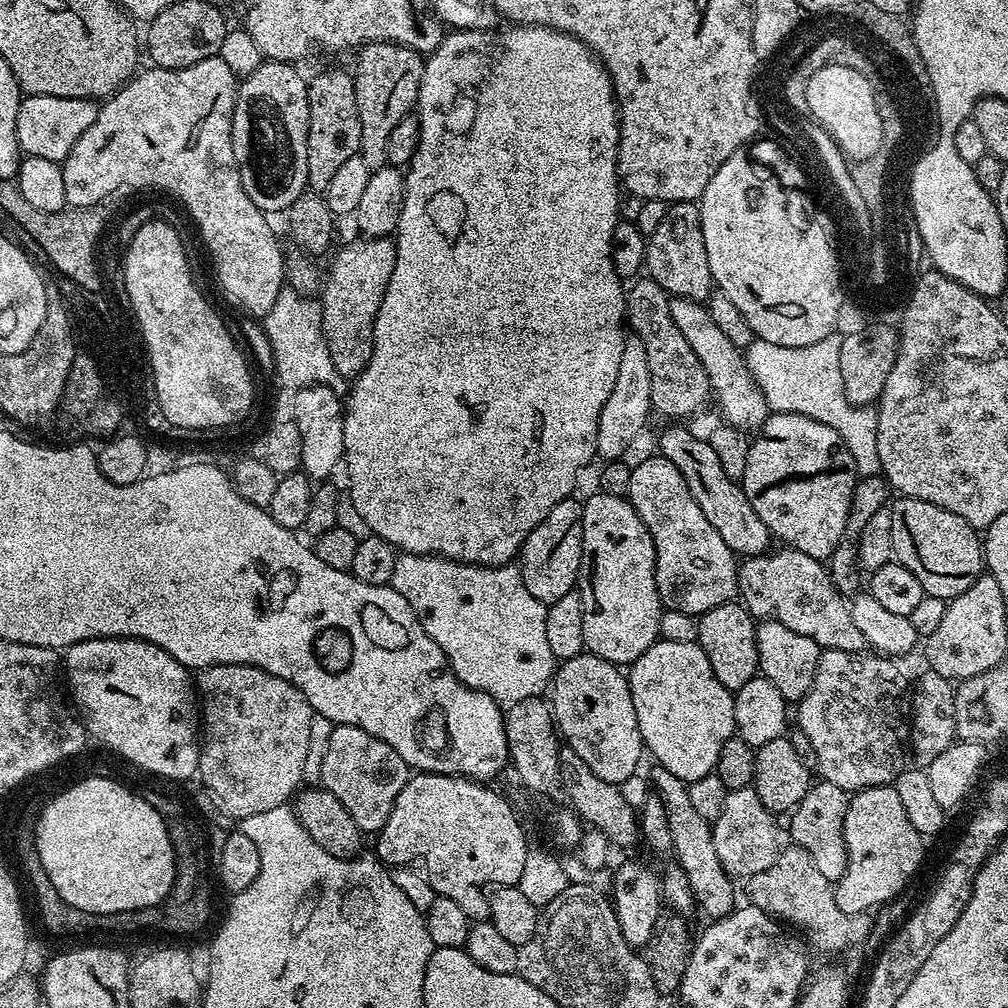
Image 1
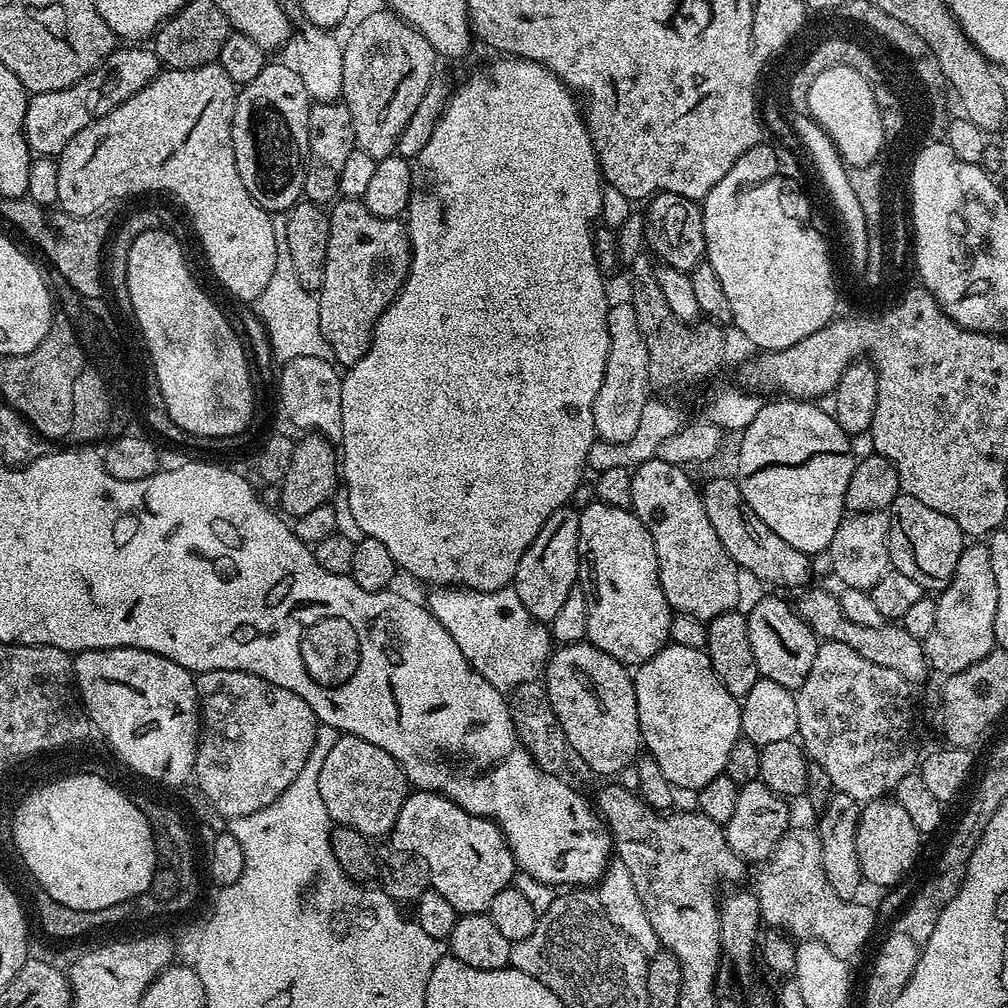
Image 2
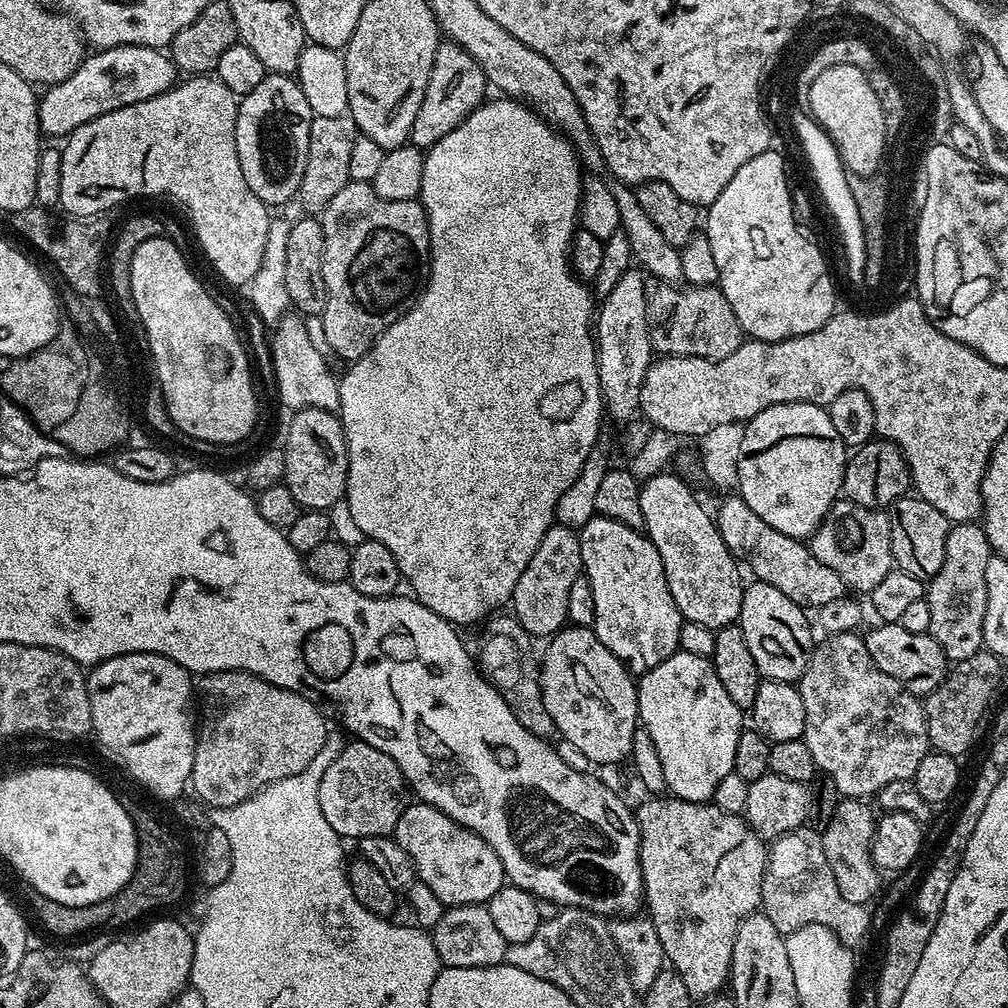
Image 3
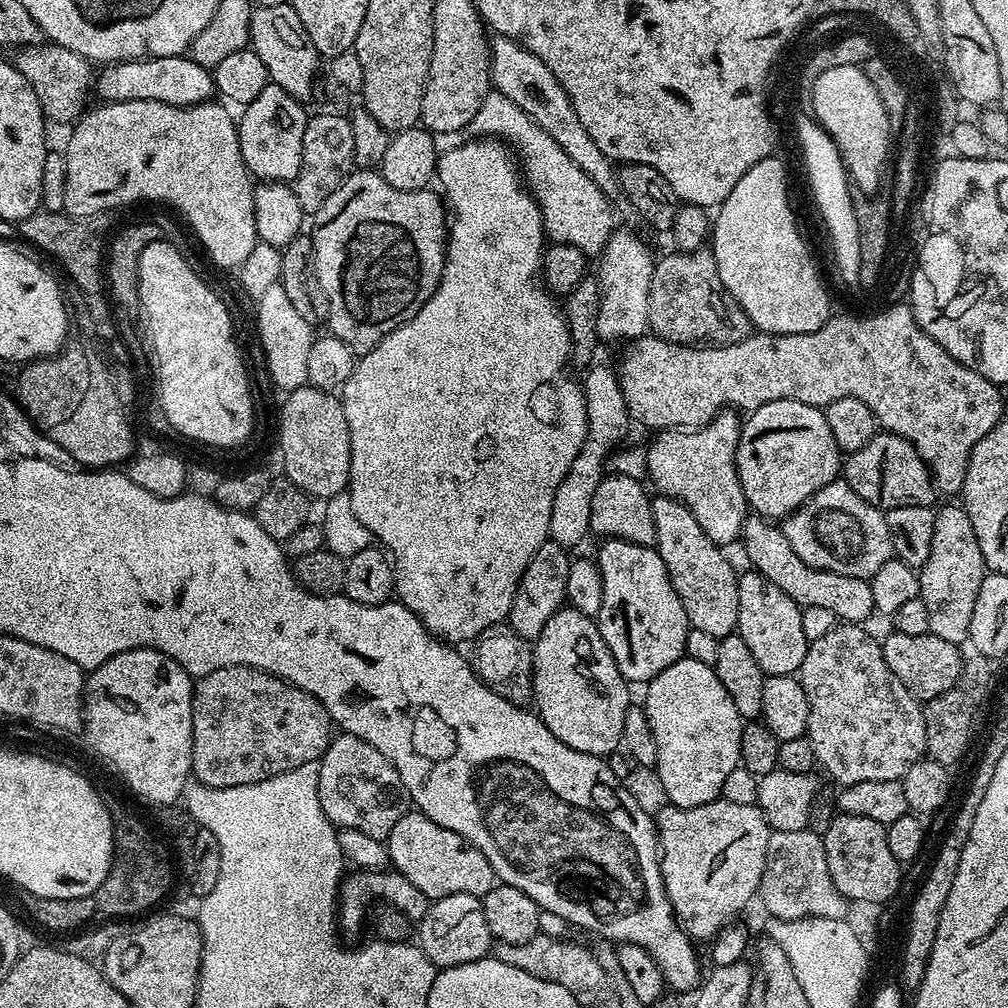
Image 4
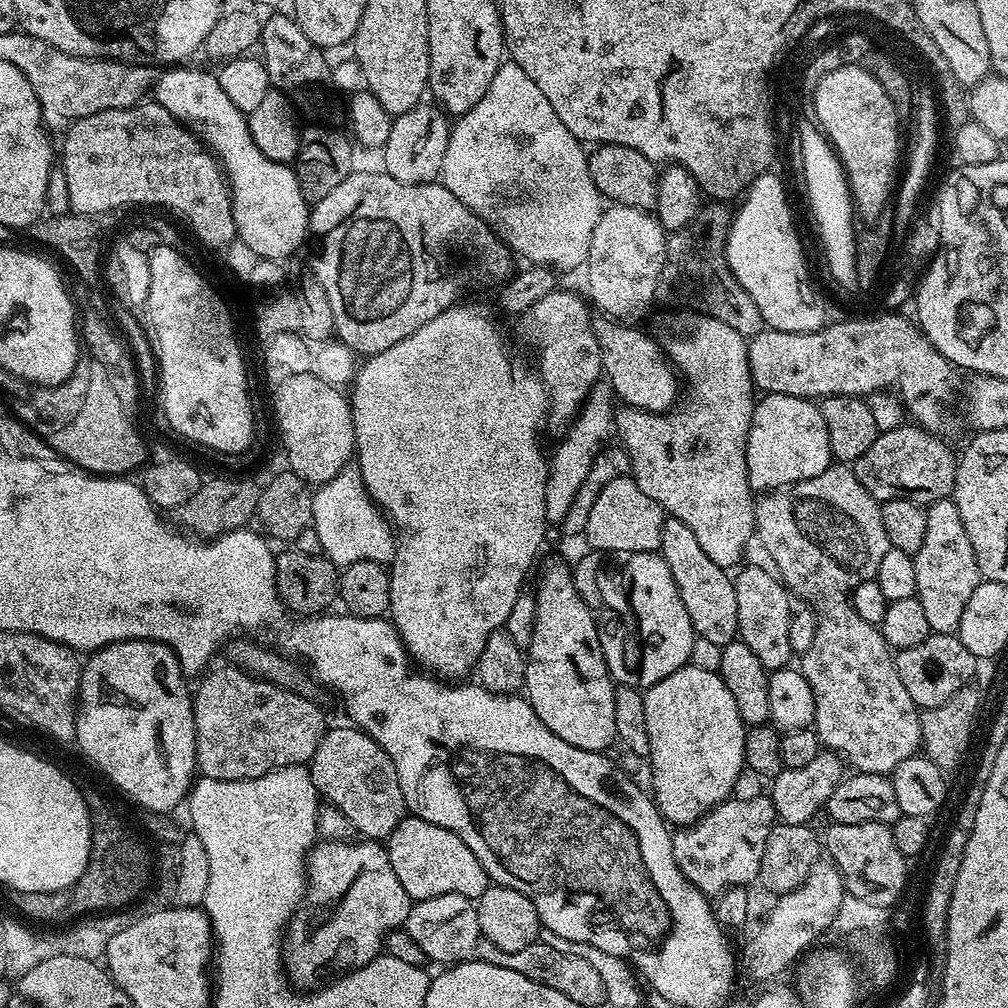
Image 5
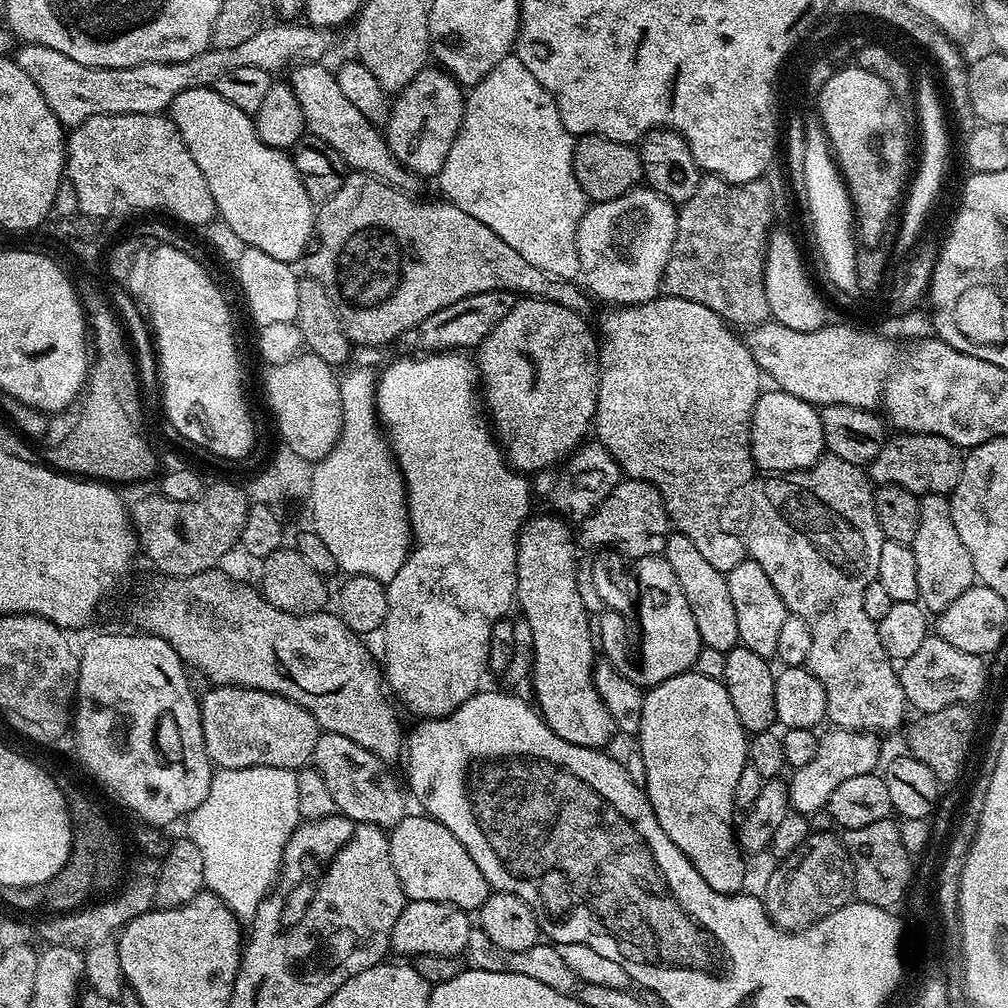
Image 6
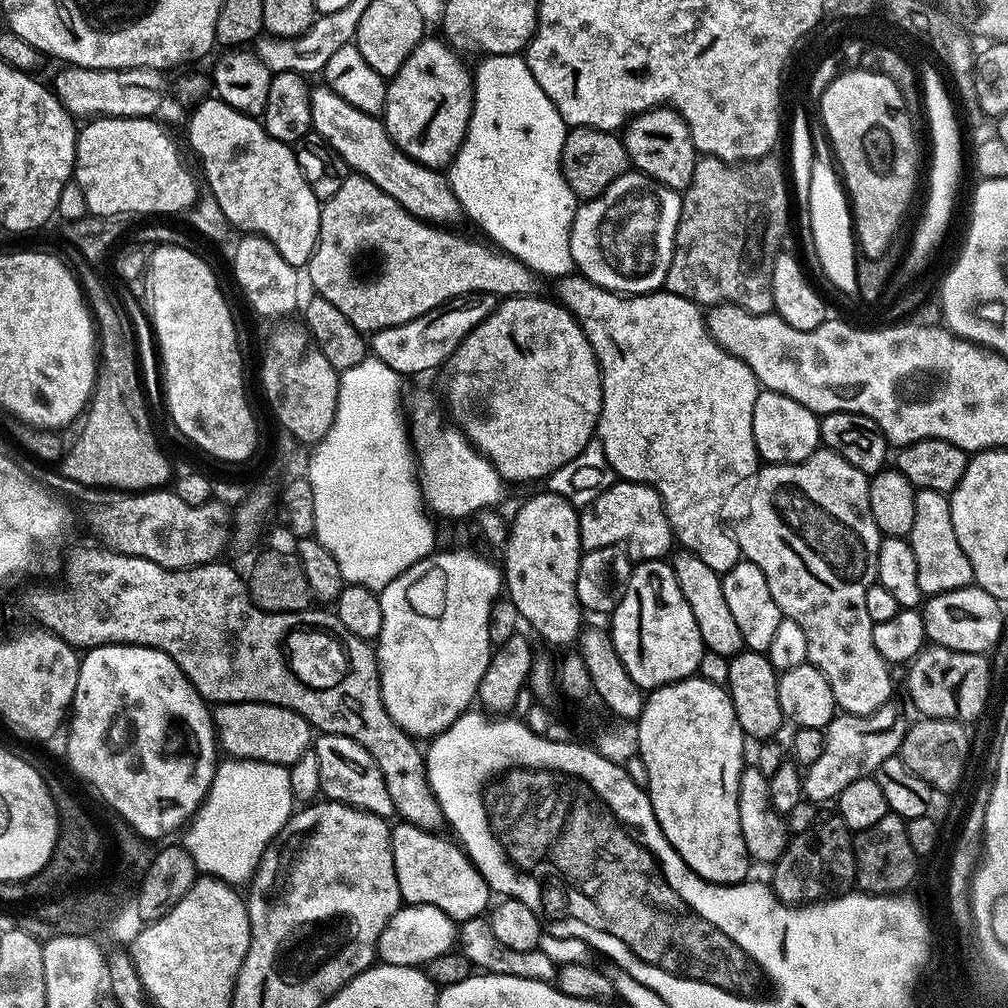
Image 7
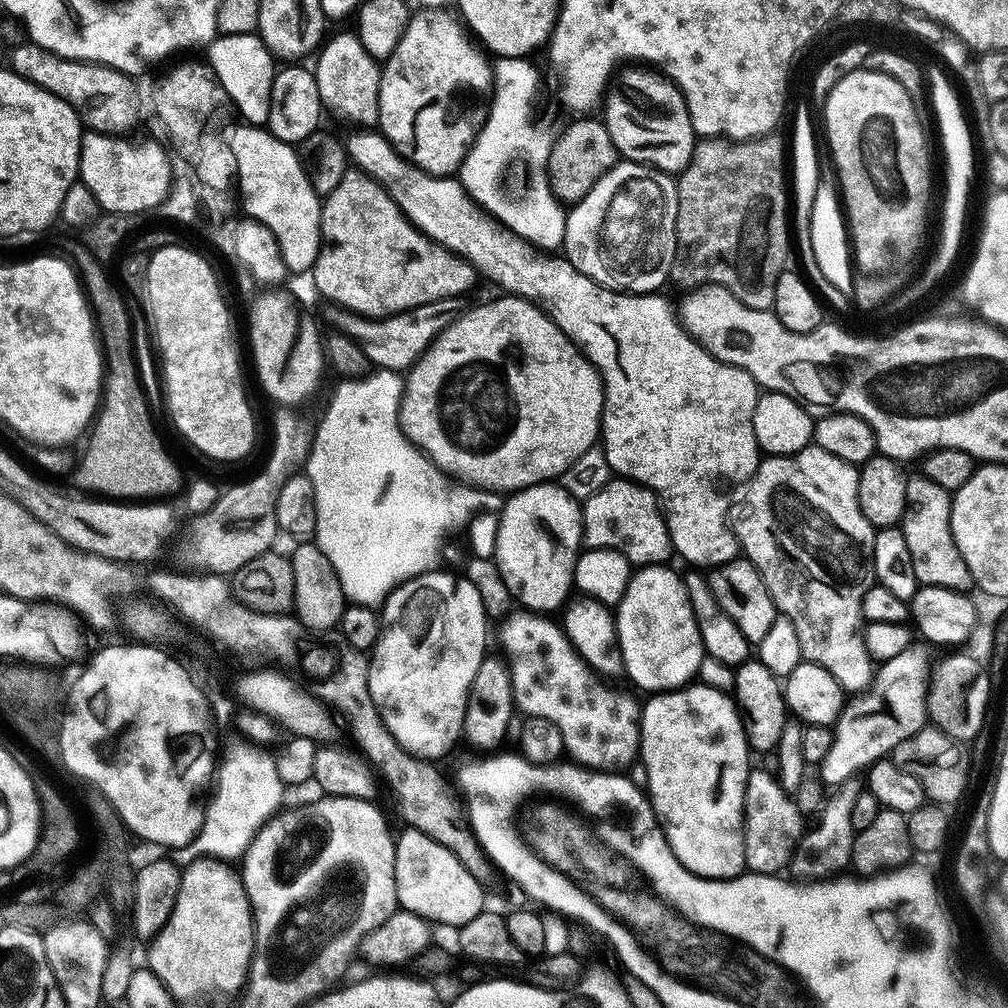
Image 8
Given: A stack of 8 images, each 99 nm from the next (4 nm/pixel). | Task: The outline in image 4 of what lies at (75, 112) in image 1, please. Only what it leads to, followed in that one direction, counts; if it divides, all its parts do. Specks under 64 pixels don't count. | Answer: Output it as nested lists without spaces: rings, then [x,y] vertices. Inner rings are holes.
[[[187,55],[183,56],[171,56],[170,58],[148,58],[146,60],[126,60],[123,62],[117,62],[111,66],[104,66],[99,69],[98,75],[94,80],[94,92],[95,95],[100,95],[99,98],[104,102],[111,102],[114,100],[153,100],[154,102],[166,102],[170,106],[190,106],[191,104],[203,104],[205,102],[211,101],[214,96],[214,85],[212,83],[212,73],[207,68],[198,66],[198,62],[194,62]]]

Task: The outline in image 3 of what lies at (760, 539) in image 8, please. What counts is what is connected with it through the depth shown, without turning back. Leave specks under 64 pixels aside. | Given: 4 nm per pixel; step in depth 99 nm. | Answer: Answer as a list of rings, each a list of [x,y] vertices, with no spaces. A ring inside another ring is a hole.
[[[847,498],[837,499],[826,514],[826,518],[812,533],[810,551],[814,554],[814,558],[818,558],[818,562],[822,562],[822,566],[830,566],[830,570],[834,570],[834,574],[841,576],[845,585],[853,593],[864,592],[864,594],[871,594],[874,586],[878,586],[878,582],[882,582],[882,578],[886,578],[886,574],[891,572],[894,567],[892,547],[890,546],[890,522],[888,521],[887,511],[858,506],[853,500]],[[843,632],[837,636],[828,636],[824,641],[817,643],[812,650],[812,657],[808,659],[806,670],[801,674],[798,687],[802,694],[802,706],[806,710],[806,726],[804,727],[804,735],[802,737],[804,744],[810,750],[810,754],[814,758],[817,769],[821,773],[824,772],[832,779],[834,787],[840,791],[839,795],[844,798],[872,798],[876,793],[882,790],[882,786],[887,786],[890,782],[898,782],[899,780],[911,780],[912,775],[918,770],[918,762],[922,762],[924,755],[930,750],[928,742],[928,731],[926,730],[926,718],[924,717],[924,705],[917,697],[911,696],[902,686],[902,682],[898,682],[894,678],[890,678],[890,674],[878,670],[878,666],[874,666],[874,658],[870,658],[870,650],[866,650],[863,635],[856,632]]]

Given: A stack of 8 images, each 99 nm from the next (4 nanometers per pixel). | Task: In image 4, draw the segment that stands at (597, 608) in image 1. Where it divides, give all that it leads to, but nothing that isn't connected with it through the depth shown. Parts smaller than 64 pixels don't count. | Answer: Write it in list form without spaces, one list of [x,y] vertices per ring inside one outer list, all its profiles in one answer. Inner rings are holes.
[[[605,539],[598,563],[602,574],[600,633],[629,685],[647,685],[666,666],[684,656],[689,630],[686,610],[670,582],[670,574],[655,547],[625,540]]]

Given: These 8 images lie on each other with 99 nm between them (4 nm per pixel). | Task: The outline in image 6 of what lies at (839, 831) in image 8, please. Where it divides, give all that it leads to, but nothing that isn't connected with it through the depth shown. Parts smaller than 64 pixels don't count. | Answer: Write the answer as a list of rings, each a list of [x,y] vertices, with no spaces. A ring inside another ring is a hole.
[[[813,831],[796,852],[783,857],[781,864],[784,865],[769,874],[762,891],[764,909],[777,928],[808,928],[823,916],[829,916],[834,910],[853,903],[856,890],[854,866],[839,835]]]

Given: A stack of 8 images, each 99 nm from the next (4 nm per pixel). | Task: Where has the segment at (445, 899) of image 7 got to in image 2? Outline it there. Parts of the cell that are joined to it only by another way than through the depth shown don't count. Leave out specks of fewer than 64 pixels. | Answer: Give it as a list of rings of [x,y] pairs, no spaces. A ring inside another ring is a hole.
[[[416,790],[405,798],[396,825],[390,833],[390,840],[401,852],[411,852],[424,862],[431,891],[442,894],[442,898],[446,898],[446,902],[450,902],[450,906],[454,906],[458,914],[487,913],[490,902],[494,902],[494,894],[509,887],[517,871],[516,859],[512,857],[508,843],[504,841],[500,827],[494,820],[470,814],[453,800],[447,800],[445,796],[439,796],[436,792]]]

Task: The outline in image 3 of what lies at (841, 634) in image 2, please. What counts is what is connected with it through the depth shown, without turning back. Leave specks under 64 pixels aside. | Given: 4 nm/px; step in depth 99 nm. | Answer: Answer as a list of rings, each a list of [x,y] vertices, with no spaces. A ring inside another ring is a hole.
[[[883,622],[875,625],[869,632],[863,633],[864,645],[866,650],[870,650],[870,658],[874,658],[874,666],[890,678],[902,682],[902,686],[917,698],[929,696],[944,681],[944,677],[950,671],[950,661],[938,646],[938,642],[927,632],[922,634],[910,634],[910,630],[902,630],[899,622],[894,624],[885,624]]]

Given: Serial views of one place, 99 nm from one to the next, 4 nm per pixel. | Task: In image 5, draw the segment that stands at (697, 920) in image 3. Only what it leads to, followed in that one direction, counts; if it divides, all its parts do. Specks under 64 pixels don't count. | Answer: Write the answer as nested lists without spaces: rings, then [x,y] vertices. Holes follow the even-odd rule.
[[[765,794],[749,800],[729,798],[711,808],[706,815],[687,826],[680,826],[672,832],[672,853],[682,874],[699,892],[709,898],[719,897],[729,888],[748,886],[760,875],[762,850],[766,850],[766,838],[770,838],[770,830],[778,823],[776,811],[772,805],[771,795]]]

